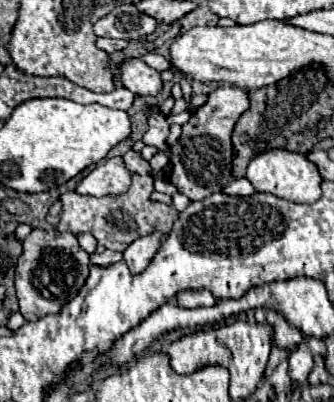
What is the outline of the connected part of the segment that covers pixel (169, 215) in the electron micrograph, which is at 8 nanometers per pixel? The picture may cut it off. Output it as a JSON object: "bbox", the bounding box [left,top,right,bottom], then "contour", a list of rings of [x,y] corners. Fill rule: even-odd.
{"bbox":[58,174,178,252],"contour":[[[132,174],[132,184],[128,188],[126,194],[118,194],[118,196],[102,196],[102,198],[94,198],[94,196],[78,196],[76,192],[66,192],[62,194],[62,218],[58,224],[60,232],[90,232],[98,244],[102,244],[104,248],[116,250],[116,252],[124,252],[128,244],[132,244],[136,238],[146,236],[152,230],[160,230],[162,234],[168,234],[174,220],[178,218],[178,212],[168,206],[168,204],[160,204],[160,202],[152,202],[150,194],[152,194],[152,176],[140,176],[140,174]]]}

